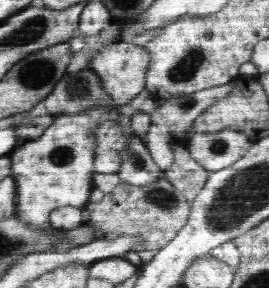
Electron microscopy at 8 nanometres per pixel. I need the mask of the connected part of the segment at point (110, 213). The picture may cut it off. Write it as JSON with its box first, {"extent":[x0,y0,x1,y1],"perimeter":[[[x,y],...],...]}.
{"extent":[81,177,190,251],"perimeter":[[[164,177],[148,186],[118,184],[114,192],[104,193],[100,202],[88,202],[81,206],[84,225],[96,229],[96,239],[112,240],[119,236],[138,237],[140,244],[133,251],[164,248],[186,224],[190,214],[190,202]]]}

